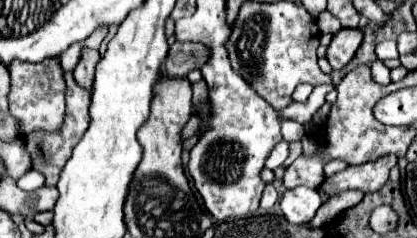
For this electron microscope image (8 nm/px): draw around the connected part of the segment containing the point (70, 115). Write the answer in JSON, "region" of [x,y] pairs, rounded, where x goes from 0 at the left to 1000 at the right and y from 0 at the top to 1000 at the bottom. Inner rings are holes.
{"region":[[[161,298],[156,307],[156,340],[161,340],[161,399],[156,399],[156,517],[151,542],[141,559],[74,559],[74,576],[60,576],[60,609],[65,634],[74,643],[74,676],[79,676],[79,710],[98,718],[113,744],[108,777],[137,777],[141,761],[141,727],[156,702],[156,685],[170,660],[175,618],[194,592],[199,559],[213,534],[213,424],[218,424],[218,382],[194,366],[189,349],[180,349],[175,307]]]}

